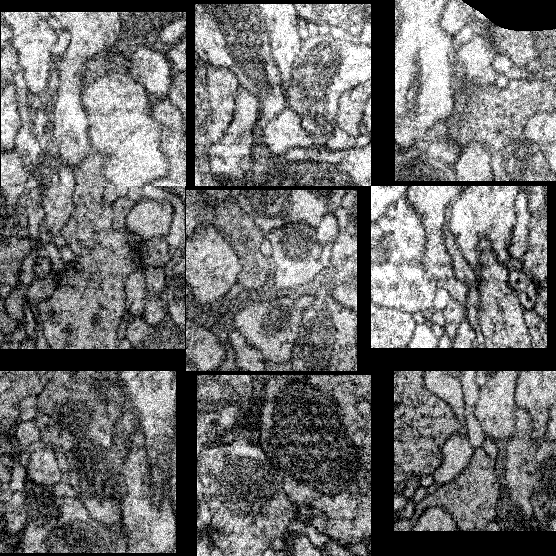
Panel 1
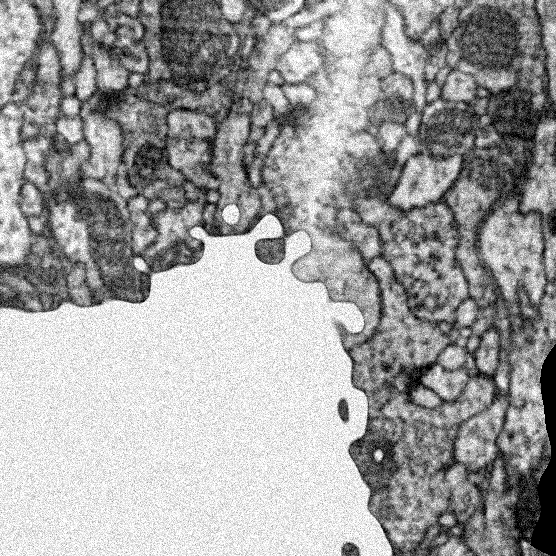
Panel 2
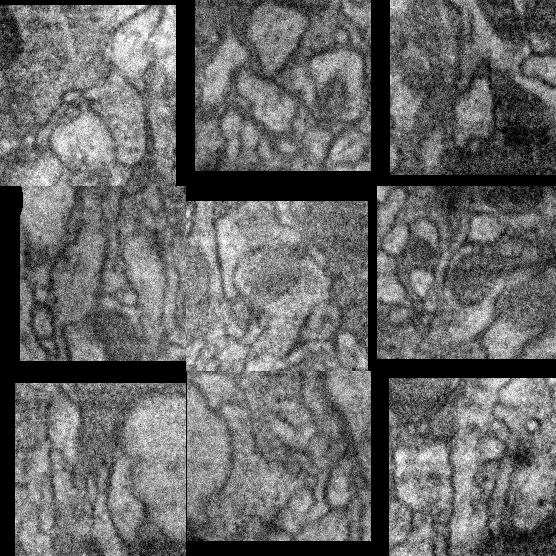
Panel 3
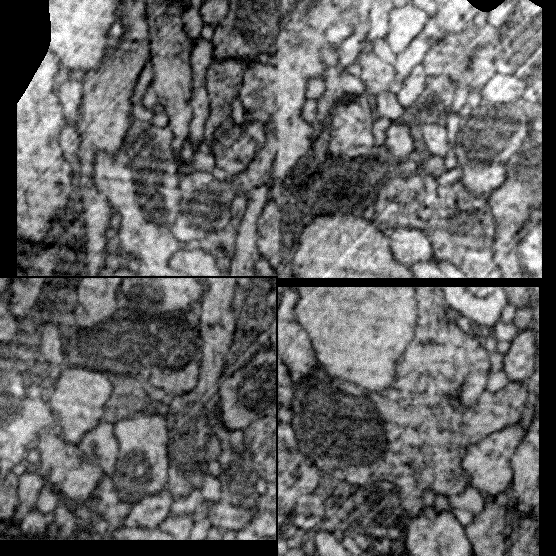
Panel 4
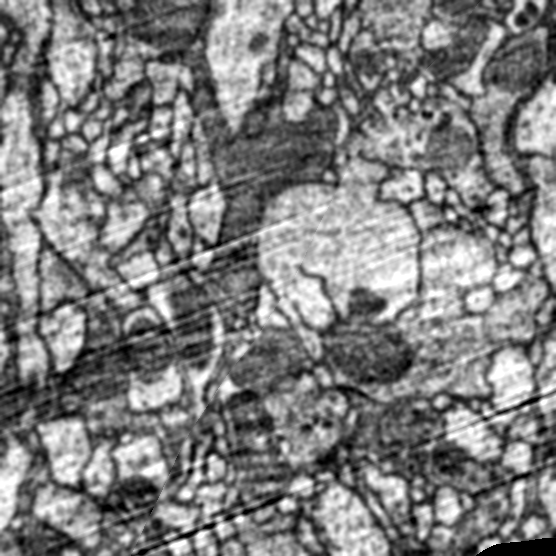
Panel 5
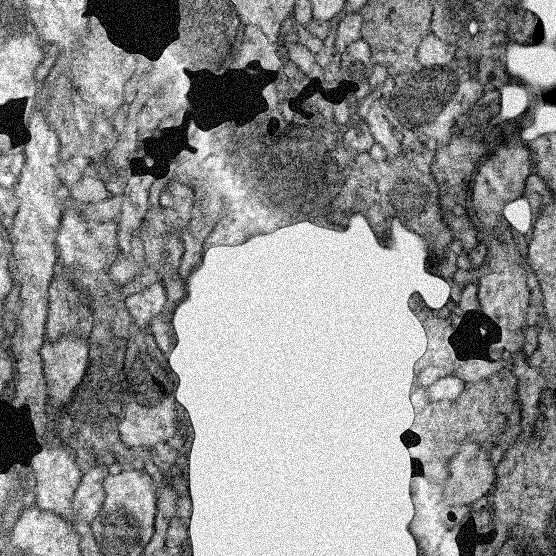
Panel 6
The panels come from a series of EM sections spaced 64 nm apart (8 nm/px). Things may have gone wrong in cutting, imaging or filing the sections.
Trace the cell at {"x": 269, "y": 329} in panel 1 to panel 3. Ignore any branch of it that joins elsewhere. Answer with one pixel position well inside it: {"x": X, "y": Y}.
{"x": 339, "y": 73}

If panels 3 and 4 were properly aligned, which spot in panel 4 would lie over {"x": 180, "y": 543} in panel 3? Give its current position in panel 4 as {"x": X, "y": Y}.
{"x": 343, "y": 376}

